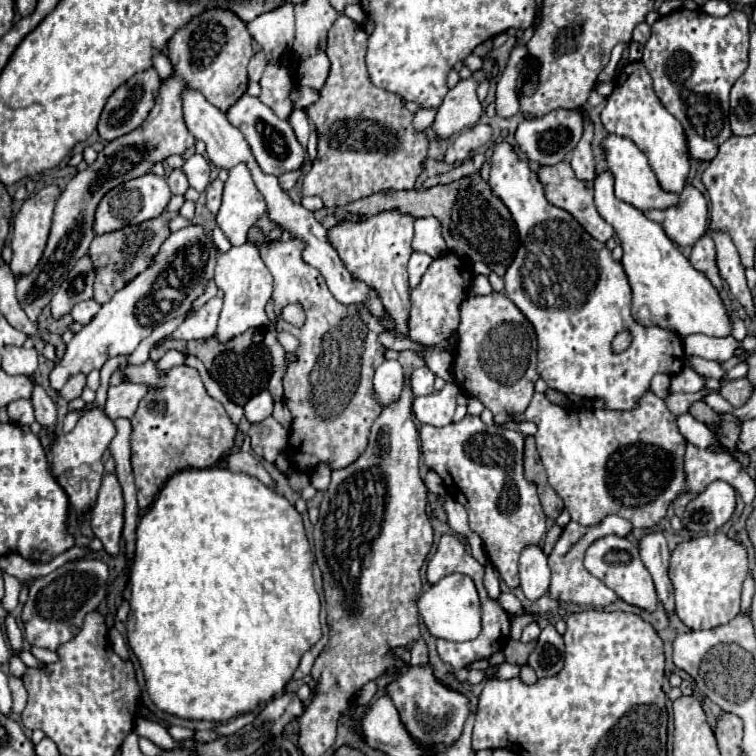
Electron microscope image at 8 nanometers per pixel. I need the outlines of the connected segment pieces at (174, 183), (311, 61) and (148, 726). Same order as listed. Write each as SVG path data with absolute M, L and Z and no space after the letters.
M173 169L173 173L167 177L167 181L169 181L173 195L183 195L189 189L189 181L187 181L183 169Z
M317 53L313 57L307 57L299 71L297 71L297 79L299 79L299 85L307 85L307 87L313 87L313 89L321 89L325 79L327 79L327 73L329 73L329 61L327 61L327 55L325 53Z
M137 719L135 723L135 733L141 737L147 737L151 743L155 743L161 751L173 751L177 747L181 747L181 741L175 741L165 727L161 727L159 723L147 721L147 719Z

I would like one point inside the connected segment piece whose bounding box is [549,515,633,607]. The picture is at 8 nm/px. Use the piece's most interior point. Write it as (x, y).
(570, 581)

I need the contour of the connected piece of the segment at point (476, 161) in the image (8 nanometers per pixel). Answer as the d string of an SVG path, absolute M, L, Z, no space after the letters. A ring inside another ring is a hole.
M475 153L471 159L467 159L463 165L451 169L449 173L443 173L443 175L437 175L437 177L431 177L423 183L425 189L429 187L435 187L435 185L447 185L447 183L453 183L457 179L463 179L463 177L469 177L473 173L479 173L481 171L481 165L485 163L485 155L483 153Z

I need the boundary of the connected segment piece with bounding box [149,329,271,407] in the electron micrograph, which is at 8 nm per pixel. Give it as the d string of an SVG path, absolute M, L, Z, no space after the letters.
M249 329L247 333L243 333L239 337L233 337L227 343L219 343L215 337L213 339L191 341L163 338L155 347L151 348L149 356L157 362L166 351L171 349L183 351L185 355L195 355L197 359L203 361L209 375L221 385L221 389L229 397L229 401L243 407L251 397L255 397L257 393L267 389L267 383L269 383L269 377L271 377L271 355L265 349L265 345L255 345L253 343L253 333L255 333L255 329Z

